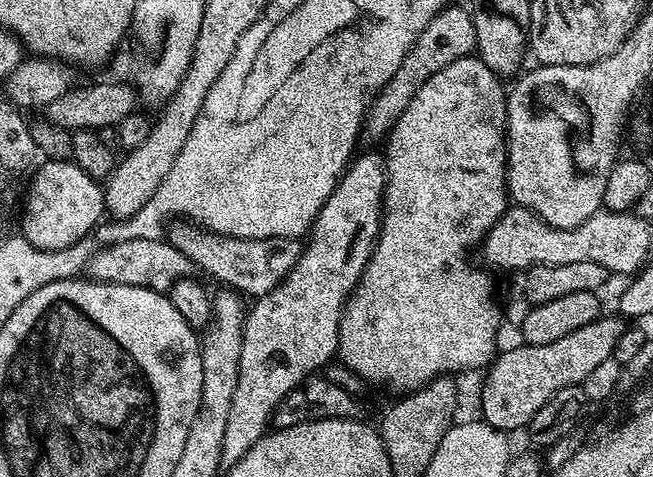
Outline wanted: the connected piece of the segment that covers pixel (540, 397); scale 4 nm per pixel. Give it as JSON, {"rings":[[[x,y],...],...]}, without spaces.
{"rings":[[[604,314],[599,320],[577,328],[556,342],[545,345],[521,343],[520,348],[501,351],[487,369],[488,377],[480,388],[479,415],[484,423],[505,434],[527,429],[534,414],[538,414],[558,390],[580,386],[594,366],[612,358],[614,346],[618,346],[618,338],[622,338],[625,327],[625,321],[619,315]]]}

